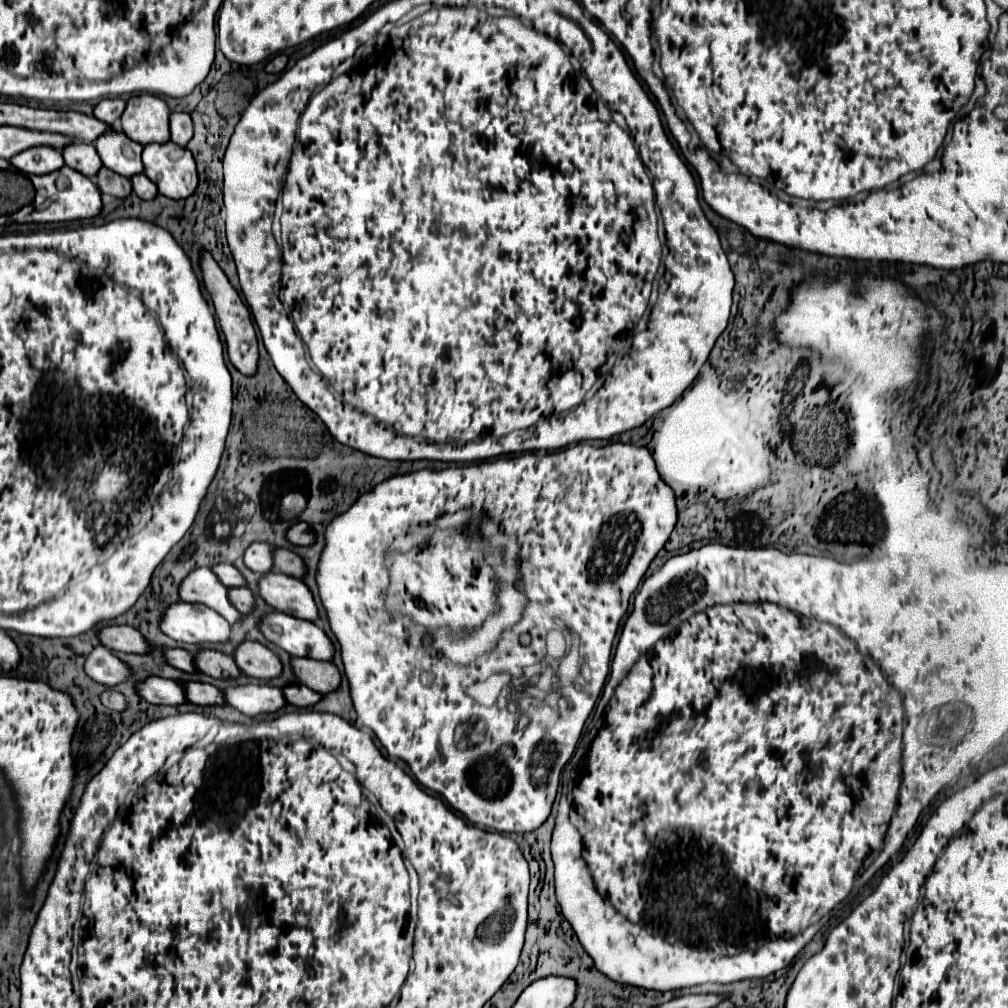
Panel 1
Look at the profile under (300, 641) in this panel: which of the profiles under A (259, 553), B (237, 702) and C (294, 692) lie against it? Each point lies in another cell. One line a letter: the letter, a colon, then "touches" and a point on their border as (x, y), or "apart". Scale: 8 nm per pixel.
A: apart
B: apart
C: apart

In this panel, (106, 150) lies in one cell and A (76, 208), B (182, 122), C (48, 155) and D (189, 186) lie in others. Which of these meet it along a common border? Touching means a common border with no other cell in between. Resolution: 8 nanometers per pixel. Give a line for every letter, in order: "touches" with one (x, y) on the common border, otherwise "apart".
A: apart
B: apart
C: apart
D: touches (141, 160)

